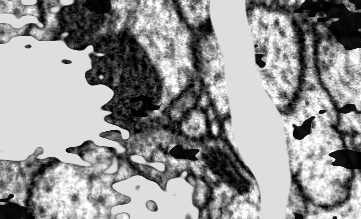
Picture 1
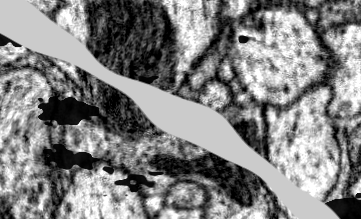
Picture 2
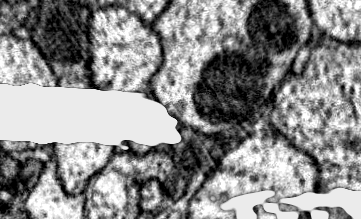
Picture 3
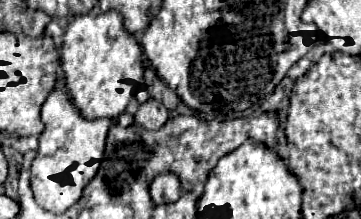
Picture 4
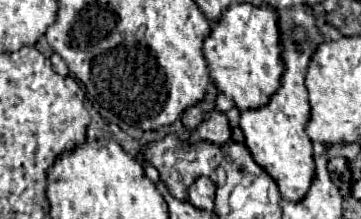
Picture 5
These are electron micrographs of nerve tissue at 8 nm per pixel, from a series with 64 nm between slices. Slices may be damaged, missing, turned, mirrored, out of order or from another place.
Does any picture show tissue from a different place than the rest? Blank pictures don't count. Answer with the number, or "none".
none

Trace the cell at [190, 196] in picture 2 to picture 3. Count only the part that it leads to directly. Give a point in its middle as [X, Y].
[151, 192]

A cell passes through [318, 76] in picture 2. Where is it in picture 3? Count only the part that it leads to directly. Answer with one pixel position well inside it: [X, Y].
[123, 48]

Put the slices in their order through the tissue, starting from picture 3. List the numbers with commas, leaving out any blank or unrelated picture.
3, 5, 1, 4, 2

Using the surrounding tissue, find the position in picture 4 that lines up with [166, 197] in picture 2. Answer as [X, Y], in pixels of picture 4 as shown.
[184, 188]

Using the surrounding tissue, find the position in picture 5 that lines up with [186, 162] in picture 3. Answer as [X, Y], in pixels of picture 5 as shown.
[172, 164]

